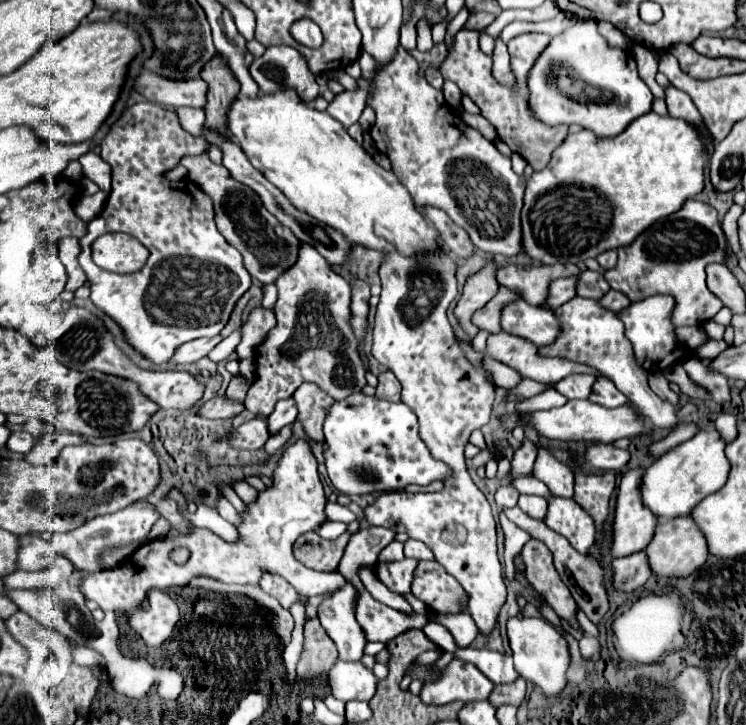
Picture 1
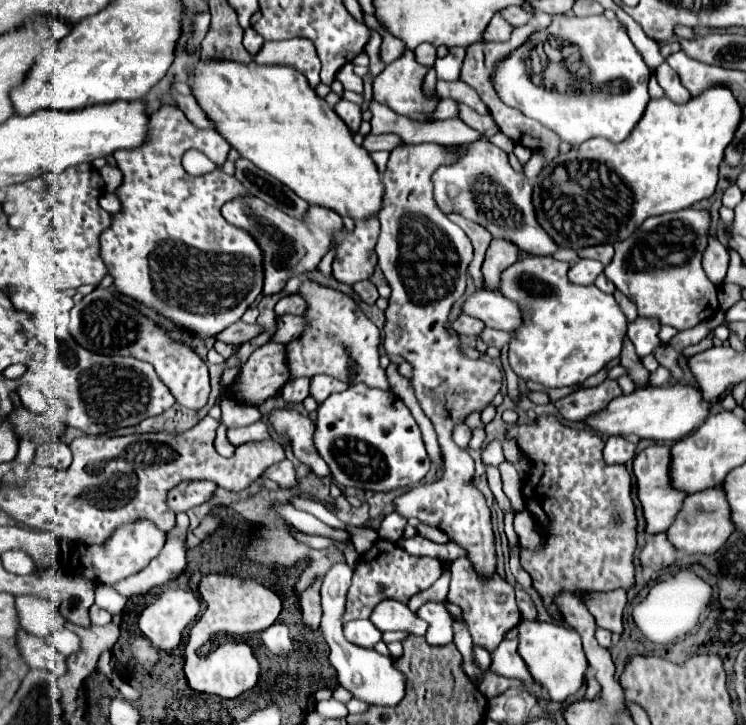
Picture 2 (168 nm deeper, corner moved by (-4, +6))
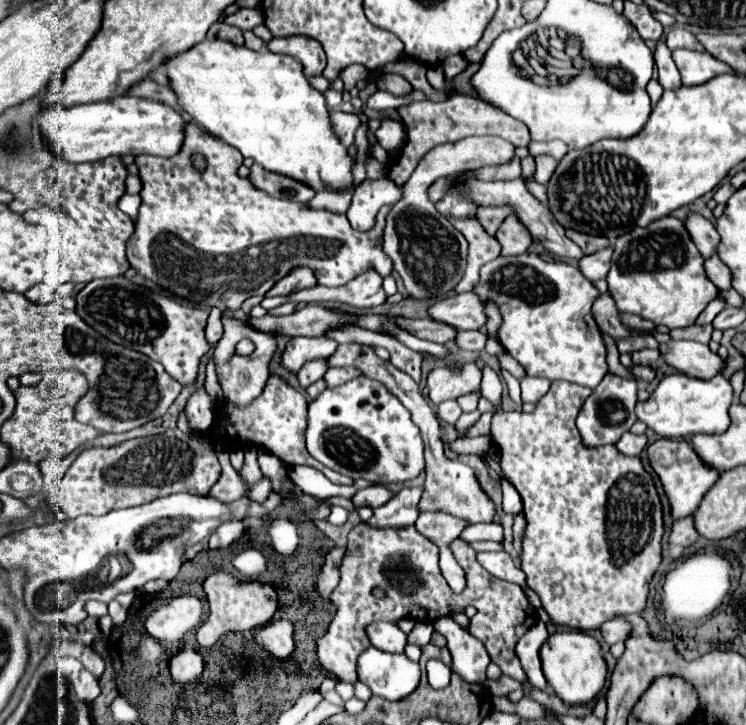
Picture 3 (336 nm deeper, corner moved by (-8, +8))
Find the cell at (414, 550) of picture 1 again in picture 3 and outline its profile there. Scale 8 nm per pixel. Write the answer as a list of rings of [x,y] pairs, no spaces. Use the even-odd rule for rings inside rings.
[[[476,552],[476,556],[478,556],[478,562],[480,562],[490,574],[494,574],[494,576],[498,576],[498,578],[502,578],[502,580],[520,584],[520,586],[526,584],[524,572],[514,566],[512,558],[510,558],[506,552]]]

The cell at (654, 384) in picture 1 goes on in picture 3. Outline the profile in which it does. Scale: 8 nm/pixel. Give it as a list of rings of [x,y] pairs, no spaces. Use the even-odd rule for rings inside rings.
[[[608,292],[602,294],[602,296],[594,302],[592,312],[594,312],[594,318],[596,318],[600,330],[602,330],[604,334],[612,336],[614,342],[632,336],[632,332],[622,324],[620,312],[618,312],[616,304],[612,302],[612,296],[608,296]]]

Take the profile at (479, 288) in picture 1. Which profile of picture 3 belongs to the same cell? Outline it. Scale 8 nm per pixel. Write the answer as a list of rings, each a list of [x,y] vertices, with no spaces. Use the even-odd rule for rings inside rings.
[[[508,216],[502,226],[496,232],[496,240],[502,246],[502,254],[504,256],[518,256],[524,254],[528,250],[528,246],[532,244],[530,232],[524,228],[524,224],[516,218],[516,216]]]

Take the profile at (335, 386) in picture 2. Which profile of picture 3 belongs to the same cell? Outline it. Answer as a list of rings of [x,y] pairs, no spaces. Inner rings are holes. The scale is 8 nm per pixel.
[[[328,368],[328,372],[324,374],[324,380],[326,380],[328,388],[334,388],[334,386],[346,384],[348,380],[358,378],[358,376],[360,376],[360,370],[356,370],[356,368]]]

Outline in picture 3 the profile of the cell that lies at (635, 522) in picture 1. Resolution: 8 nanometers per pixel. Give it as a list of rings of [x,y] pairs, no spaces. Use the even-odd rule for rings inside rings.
[[[660,438],[654,444],[648,446],[648,460],[652,470],[658,474],[664,494],[670,502],[670,514],[674,520],[692,516],[692,512],[698,508],[702,496],[710,490],[710,486],[718,480],[720,474],[716,470],[704,466],[704,462],[696,456],[688,440],[674,440],[674,438]]]

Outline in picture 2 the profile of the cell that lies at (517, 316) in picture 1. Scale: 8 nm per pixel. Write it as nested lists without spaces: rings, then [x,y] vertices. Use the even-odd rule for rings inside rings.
[[[478,290],[470,294],[460,308],[462,314],[482,320],[486,328],[510,332],[516,330],[516,326],[520,326],[520,312],[516,310],[516,304],[508,302],[508,298],[504,298],[498,292]]]

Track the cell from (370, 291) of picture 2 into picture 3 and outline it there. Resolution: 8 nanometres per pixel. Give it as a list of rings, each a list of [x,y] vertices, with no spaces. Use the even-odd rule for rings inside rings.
[[[368,270],[338,288],[314,286],[308,290],[292,292],[292,296],[265,296],[260,305],[270,310],[286,302],[296,302],[300,306],[308,302],[340,302],[352,308],[374,308],[386,302],[386,292],[382,290],[382,278],[376,276],[374,270]]]

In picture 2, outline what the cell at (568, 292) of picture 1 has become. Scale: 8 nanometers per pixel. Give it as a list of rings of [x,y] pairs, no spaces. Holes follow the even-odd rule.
[[[578,260],[570,270],[568,270],[568,278],[570,282],[576,282],[576,284],[594,284],[596,276],[604,270],[604,264],[602,262],[596,262],[596,260]]]

